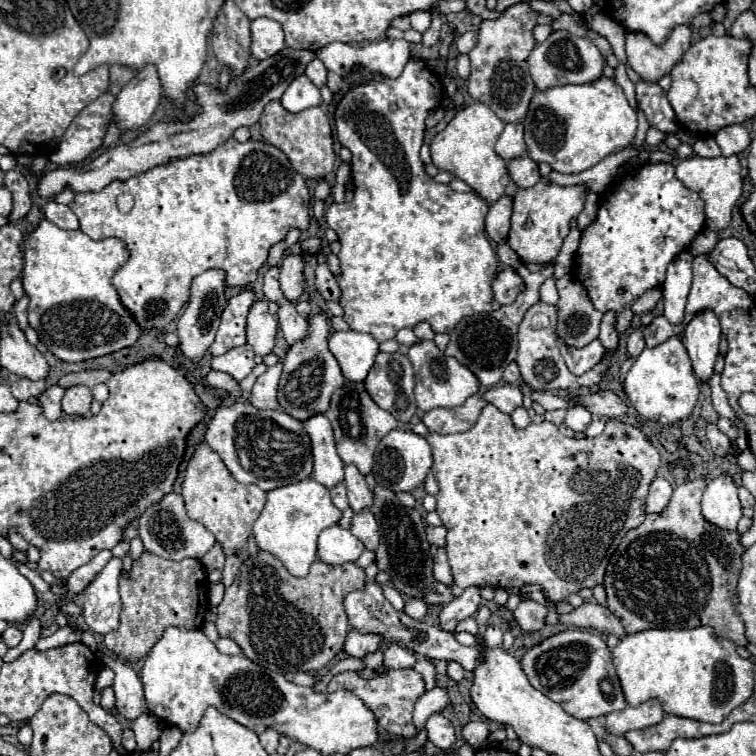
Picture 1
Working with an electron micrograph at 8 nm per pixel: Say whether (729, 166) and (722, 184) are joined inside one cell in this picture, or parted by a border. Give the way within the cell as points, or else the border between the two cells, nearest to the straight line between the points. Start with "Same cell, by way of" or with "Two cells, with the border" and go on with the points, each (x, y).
Same cell, by way of (726, 175)

